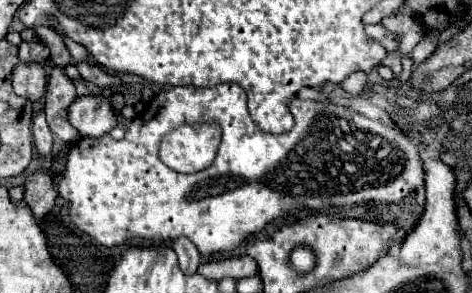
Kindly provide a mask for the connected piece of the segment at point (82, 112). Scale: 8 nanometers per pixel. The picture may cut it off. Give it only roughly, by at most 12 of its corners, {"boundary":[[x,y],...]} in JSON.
{"boundary":[[105,96],[77,98],[67,118],[81,136],[117,126]]}

